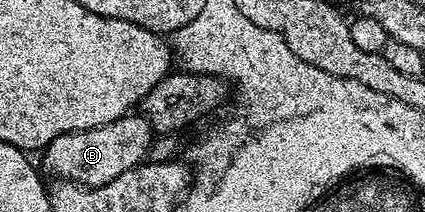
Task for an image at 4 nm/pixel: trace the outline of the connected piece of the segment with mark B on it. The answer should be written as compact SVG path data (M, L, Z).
M126 114L121 119L91 130L75 130L59 134L59 138L46 144L40 153L40 167L57 176L58 181L80 184L83 188L98 188L107 182L115 182L119 174L138 167L148 157L155 133L144 115Z

